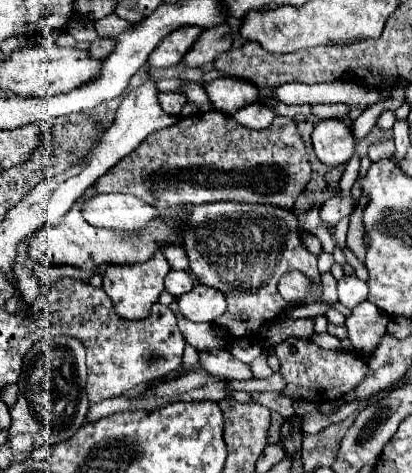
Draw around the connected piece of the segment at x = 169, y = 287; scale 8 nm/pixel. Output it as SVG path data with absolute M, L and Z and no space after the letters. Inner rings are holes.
M169 270L169 274L165 276L165 290L171 292L175 298L181 296L181 294L185 294L191 288L193 288L193 280L191 280L189 272Z

